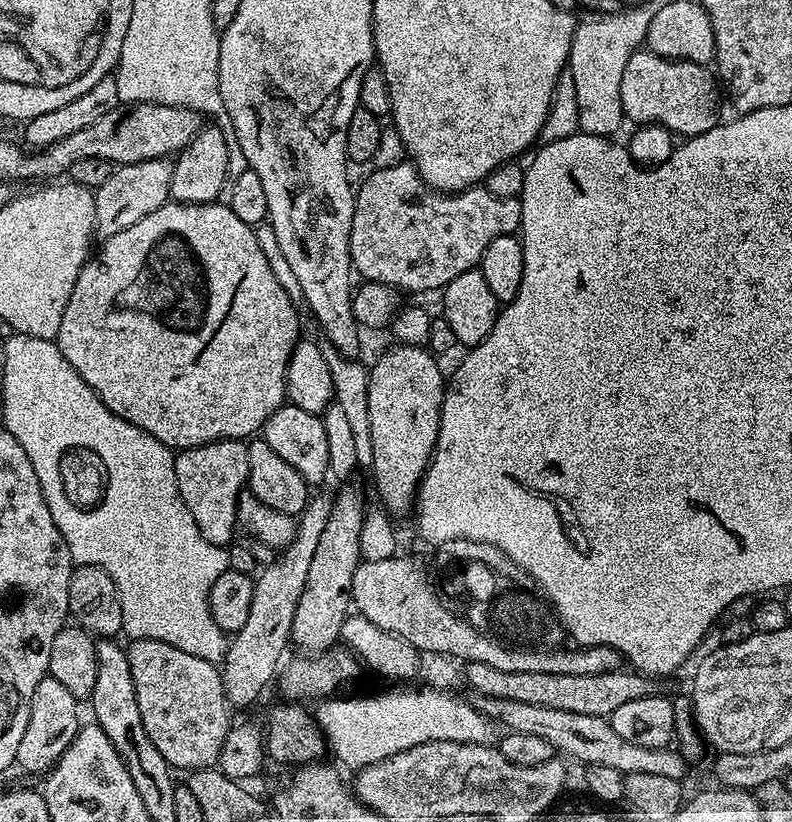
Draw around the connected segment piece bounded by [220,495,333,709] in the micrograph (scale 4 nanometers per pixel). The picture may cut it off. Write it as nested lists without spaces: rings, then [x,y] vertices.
[[[313,495],[308,501],[308,507],[297,519],[292,541],[277,555],[273,564],[267,565],[255,577],[254,602],[250,602],[246,626],[242,626],[242,630],[231,637],[228,653],[220,668],[224,697],[233,709],[250,707],[267,690],[268,683],[277,679],[281,667],[280,655],[284,647],[289,647],[292,639],[294,610],[298,606],[298,598],[302,598],[302,586],[306,586],[306,574],[310,574],[310,561],[322,538],[322,530],[326,530],[326,522],[330,519],[332,501],[331,495]]]

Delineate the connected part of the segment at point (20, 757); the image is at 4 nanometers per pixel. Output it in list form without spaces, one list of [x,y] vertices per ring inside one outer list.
[[[50,675],[44,676],[42,682],[34,686],[34,698],[30,698],[30,722],[26,722],[26,734],[22,734],[22,742],[18,745],[15,767],[41,774],[51,770],[82,727],[80,708],[74,694],[70,694],[62,682]]]

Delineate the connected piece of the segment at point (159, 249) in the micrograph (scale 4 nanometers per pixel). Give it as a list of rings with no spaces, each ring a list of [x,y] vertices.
[[[166,203],[158,210],[154,210],[154,214],[146,214],[146,218],[141,218],[139,222],[134,222],[134,226],[122,230],[122,234],[114,234],[107,237],[101,243],[104,245],[101,246],[100,253],[97,256],[95,253],[78,274],[78,282],[74,282],[74,290],[70,294],[70,302],[66,302],[66,310],[62,314],[62,326],[58,326],[58,334],[55,338],[58,350],[62,350],[62,358],[66,358],[66,362],[70,362],[70,366],[74,366],[74,370],[78,370],[78,374],[86,382],[86,386],[90,386],[90,390],[94,390],[94,394],[98,394],[98,398],[102,398],[104,405],[114,414],[118,414],[118,418],[128,420],[134,426],[146,430],[154,438],[158,438],[158,442],[162,442],[170,449],[193,448],[199,444],[209,444],[215,440],[244,440],[245,438],[255,437],[263,429],[264,424],[270,418],[270,414],[274,414],[274,410],[278,410],[286,402],[288,363],[292,357],[292,352],[296,349],[297,340],[301,339],[302,336],[302,332],[300,332],[300,316],[296,313],[296,304],[288,297],[288,292],[284,289],[283,282],[276,277],[276,272],[272,269],[272,264],[268,261],[268,256],[264,253],[264,248],[260,245],[259,238],[252,232],[255,232],[253,225],[242,222],[242,218],[238,218],[238,214],[234,214],[234,210],[229,208],[227,203]]]

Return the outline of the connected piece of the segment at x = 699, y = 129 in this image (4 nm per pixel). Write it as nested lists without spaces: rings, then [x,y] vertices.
[[[638,50],[630,62],[626,62],[626,70],[622,73],[622,110],[625,117],[636,126],[660,124],[680,138],[706,134],[706,130],[715,128],[721,119],[720,100],[722,104],[717,77],[708,71],[703,64],[667,60],[653,52]]]

